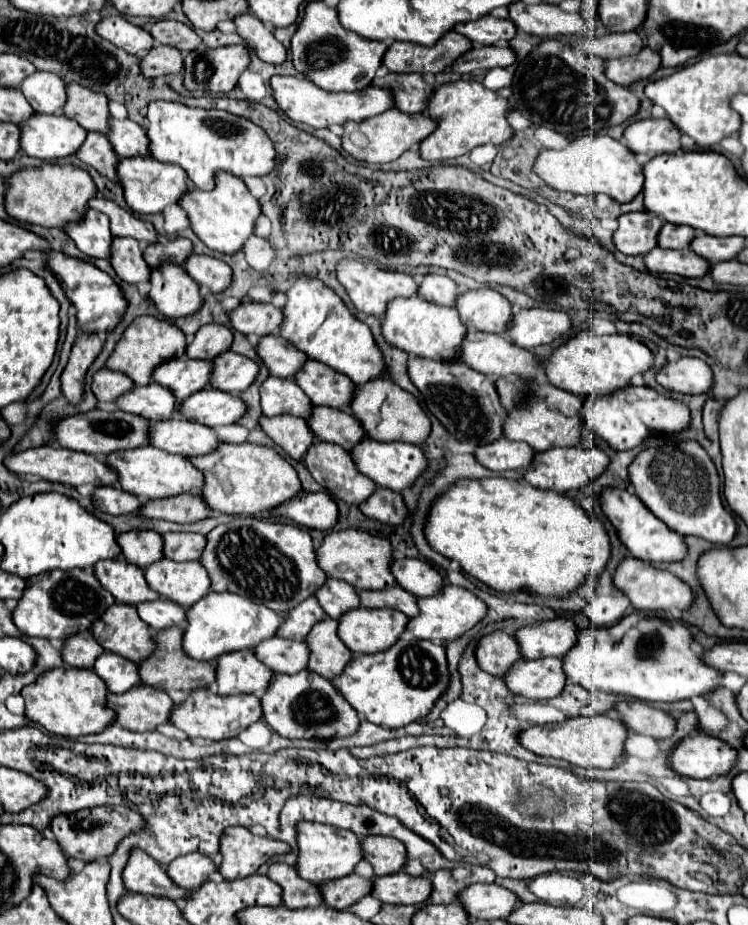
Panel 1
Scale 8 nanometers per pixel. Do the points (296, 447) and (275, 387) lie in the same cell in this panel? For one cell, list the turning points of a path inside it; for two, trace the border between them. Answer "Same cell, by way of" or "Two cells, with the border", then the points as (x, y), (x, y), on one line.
Two cells, with the border (263, 415), (266, 415), (267, 417), (278, 417), (284, 414), (289, 414), (306, 420)

